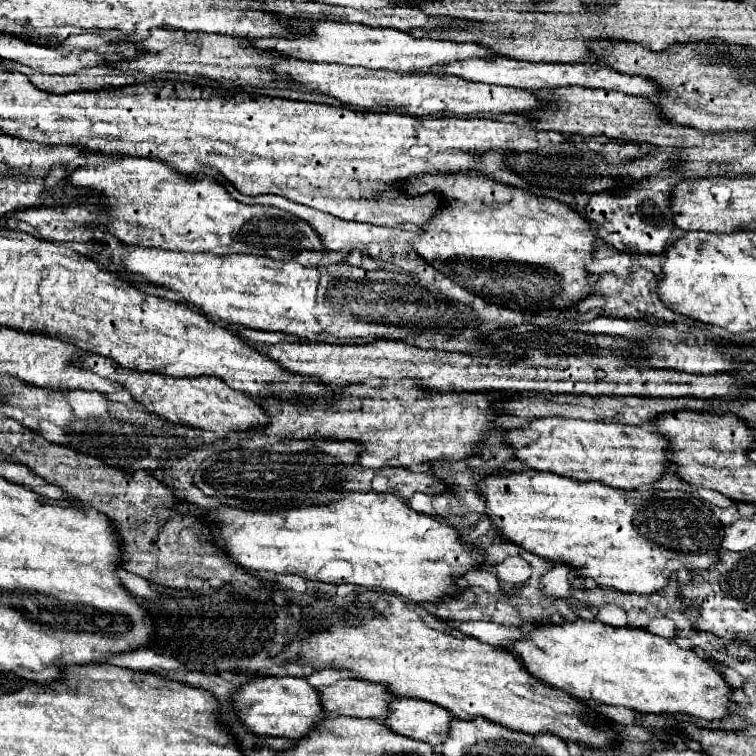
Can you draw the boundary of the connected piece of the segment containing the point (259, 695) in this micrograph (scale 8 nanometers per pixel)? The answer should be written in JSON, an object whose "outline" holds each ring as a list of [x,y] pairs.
{"outline":[[[265,676],[247,682],[235,696],[235,712],[243,724],[261,736],[283,736],[283,738],[305,738],[325,718],[321,708],[319,692],[305,678],[293,676]]]}

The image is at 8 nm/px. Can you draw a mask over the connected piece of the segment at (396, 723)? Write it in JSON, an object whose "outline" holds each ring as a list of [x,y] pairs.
{"outline":[[[395,698],[391,702],[391,714],[385,724],[403,736],[427,742],[439,748],[449,736],[449,724],[453,714],[437,704],[417,698]]]}

